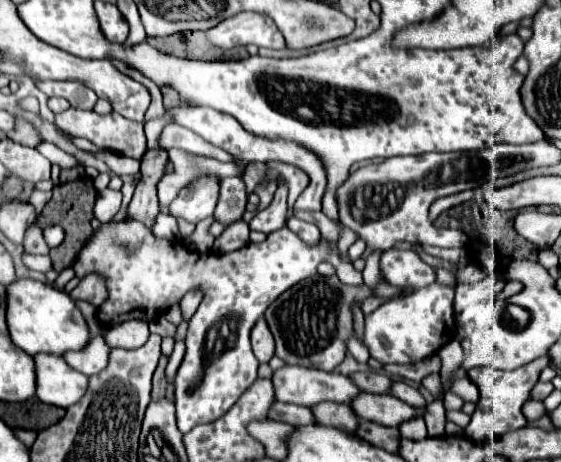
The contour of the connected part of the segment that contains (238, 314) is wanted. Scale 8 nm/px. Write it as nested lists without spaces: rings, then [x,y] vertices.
[[[123,219],[123,221],[109,221],[103,223],[99,229],[93,231],[81,253],[77,255],[77,261],[71,265],[75,271],[75,277],[83,279],[91,273],[97,273],[105,279],[107,285],[107,299],[97,309],[97,317],[101,323],[107,325],[119,325],[129,319],[141,319],[151,321],[158,313],[168,309],[183,299],[185,293],[201,291],[203,299],[199,309],[195,311],[195,317],[189,321],[189,333],[187,333],[187,351],[185,359],[175,375],[175,409],[176,421],[181,433],[189,433],[193,427],[201,423],[211,423],[219,417],[223,417],[233,403],[241,397],[245,389],[257,379],[257,367],[259,361],[255,359],[251,351],[249,333],[259,317],[267,311],[267,307],[289,287],[299,283],[301,279],[307,279],[317,273],[319,263],[331,263],[337,271],[337,277],[343,283],[361,285],[363,277],[361,271],[353,267],[351,261],[343,259],[339,255],[339,249],[335,243],[329,243],[321,237],[317,245],[305,245],[289,227],[277,229],[267,235],[263,243],[247,243],[245,247],[231,251],[231,253],[217,253],[217,251],[193,251],[183,241],[169,241],[169,239],[157,239],[145,223],[139,223],[135,219]]]

